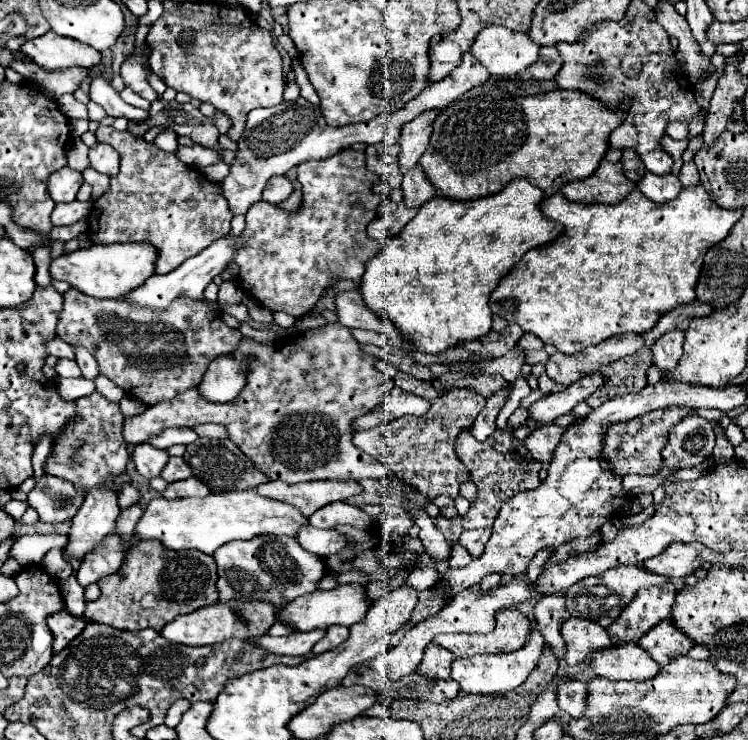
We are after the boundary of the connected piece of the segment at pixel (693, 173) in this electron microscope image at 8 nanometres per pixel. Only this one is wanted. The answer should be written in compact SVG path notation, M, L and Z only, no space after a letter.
M687 162L683 164L681 172L679 172L679 180L681 180L681 186L687 188L687 186L697 186L699 184L699 174L697 174L697 168L693 162Z

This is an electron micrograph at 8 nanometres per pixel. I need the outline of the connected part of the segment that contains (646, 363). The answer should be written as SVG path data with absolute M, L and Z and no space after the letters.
M641 348L633 356L601 366L599 372L605 376L607 382L599 386L591 396L587 396L585 402L591 408L599 408L605 400L613 398L615 394L643 390L647 386L647 370L651 364L653 364L653 352L649 348Z

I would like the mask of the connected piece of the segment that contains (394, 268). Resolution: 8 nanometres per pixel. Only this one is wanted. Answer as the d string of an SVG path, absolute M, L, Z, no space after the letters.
M511 180L503 192L479 200L453 202L441 196L431 198L419 208L407 228L403 228L399 236L387 240L381 252L365 264L359 288L365 306L379 318L391 320L399 328L403 340L419 352L439 354L463 342L483 338L491 330L489 294L497 288L499 280L509 274L525 252L551 242L563 232L561 224L555 224L541 214L539 202L543 196L545 194L527 184L527 180Z

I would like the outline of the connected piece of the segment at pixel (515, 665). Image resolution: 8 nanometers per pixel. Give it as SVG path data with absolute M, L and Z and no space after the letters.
M531 628L527 636L527 644L515 652L503 654L503 656L473 656L473 658L457 658L451 664L451 678L459 684L463 692L473 694L505 694L511 688L517 688L525 682L525 678L531 674L539 660L539 652L543 648L545 640L539 632L539 628Z

